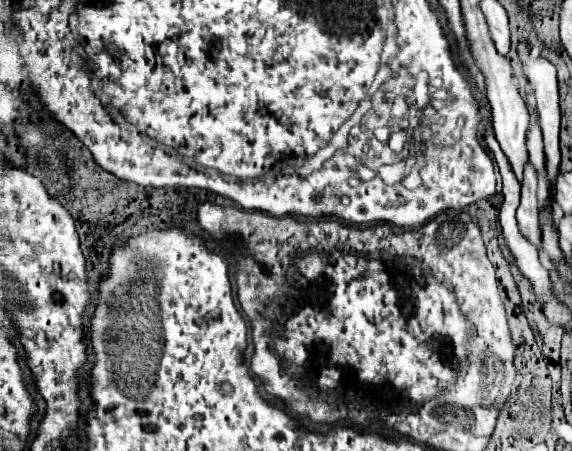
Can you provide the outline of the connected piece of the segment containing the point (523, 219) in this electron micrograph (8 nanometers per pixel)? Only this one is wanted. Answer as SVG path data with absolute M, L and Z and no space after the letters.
M526 162L522 176L522 198L516 218L524 236L528 236L532 244L540 246L540 204L536 198L536 188L538 188L538 170L530 162Z

